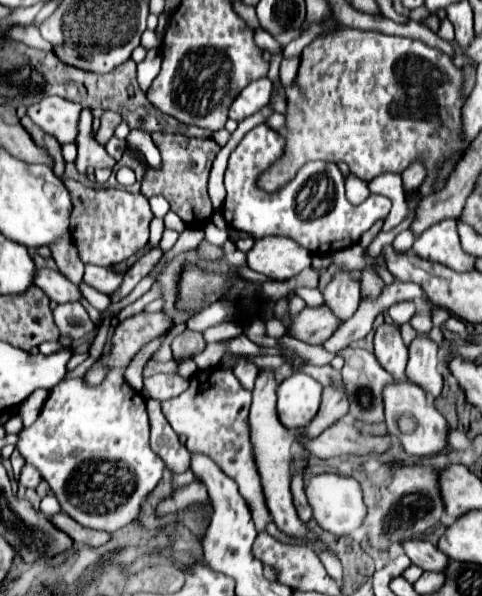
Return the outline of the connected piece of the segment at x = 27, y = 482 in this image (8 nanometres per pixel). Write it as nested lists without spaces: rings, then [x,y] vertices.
[[[24,465],[22,473],[20,473],[20,485],[36,489],[40,483],[42,483],[42,477],[40,477],[40,473],[36,471],[36,467],[32,467],[32,465]]]

